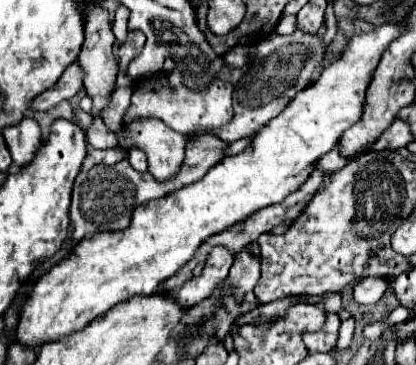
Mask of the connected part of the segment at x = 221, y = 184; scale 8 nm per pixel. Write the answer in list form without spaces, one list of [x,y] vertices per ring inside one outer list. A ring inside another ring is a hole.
[[[390,22],[378,26],[372,32],[352,36],[344,46],[344,52],[322,70],[320,78],[304,90],[300,90],[296,98],[282,110],[282,114],[278,114],[266,126],[262,126],[254,136],[252,144],[244,152],[236,156],[226,156],[222,162],[212,166],[202,180],[188,184],[168,196],[138,206],[126,230],[94,234],[78,242],[74,246],[76,250],[70,252],[68,258],[60,260],[34,282],[30,296],[22,304],[16,340],[26,348],[40,348],[44,342],[54,342],[84,330],[96,316],[104,314],[106,310],[134,294],[150,296],[166,278],[174,276],[188,260],[192,260],[200,244],[206,242],[210,236],[232,228],[236,222],[246,220],[250,214],[270,204],[282,202],[288,194],[298,190],[298,186],[302,186],[310,172],[316,168],[314,162],[318,162],[326,152],[330,152],[338,144],[342,132],[360,118],[366,88],[380,62],[380,56],[388,48],[388,44],[400,36],[400,32],[400,26]]]

